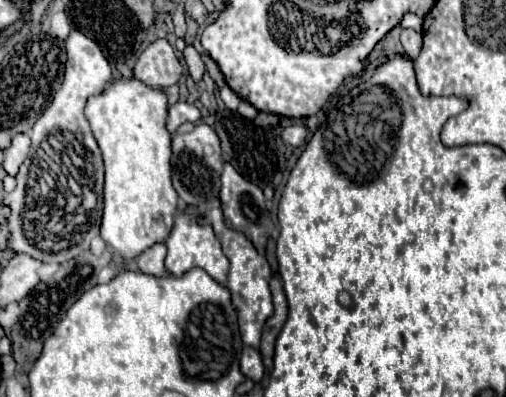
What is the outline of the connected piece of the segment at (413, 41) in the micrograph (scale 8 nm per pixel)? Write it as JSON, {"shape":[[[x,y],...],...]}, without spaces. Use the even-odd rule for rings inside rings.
{"shape":[[[403,29],[401,31],[401,43],[403,43],[405,53],[415,59],[421,53],[421,47],[423,47],[423,35],[413,31],[413,29]]]}

